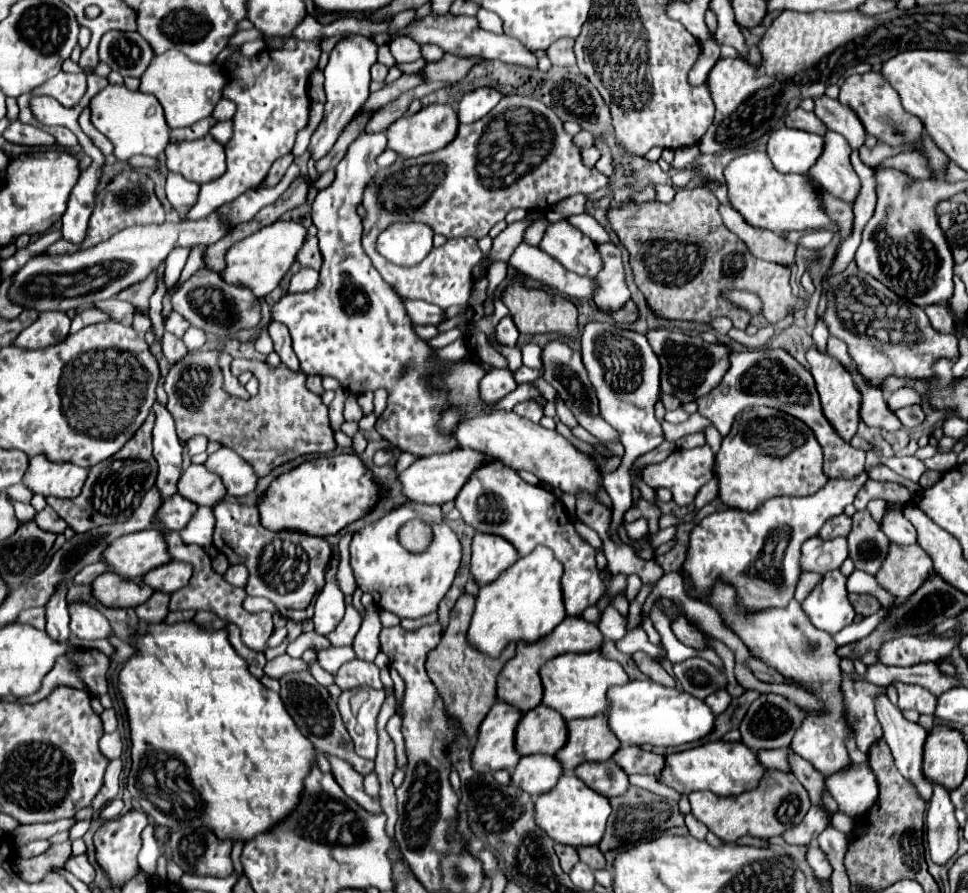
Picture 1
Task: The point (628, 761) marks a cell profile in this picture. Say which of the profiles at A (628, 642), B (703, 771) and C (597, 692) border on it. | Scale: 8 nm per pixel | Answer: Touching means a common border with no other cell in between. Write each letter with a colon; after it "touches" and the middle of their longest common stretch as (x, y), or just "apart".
A: apart
B: touches (663, 764)
C: apart

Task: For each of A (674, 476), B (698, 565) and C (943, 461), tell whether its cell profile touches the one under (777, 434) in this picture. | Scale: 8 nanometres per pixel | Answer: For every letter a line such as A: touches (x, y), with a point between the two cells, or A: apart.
A: touches (713, 467)
B: touches (774, 497)
C: apart

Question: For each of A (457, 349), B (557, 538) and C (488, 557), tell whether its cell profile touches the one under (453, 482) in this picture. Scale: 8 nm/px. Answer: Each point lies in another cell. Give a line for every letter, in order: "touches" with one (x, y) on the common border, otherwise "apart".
A: apart
B: touches (469, 476)
C: apart

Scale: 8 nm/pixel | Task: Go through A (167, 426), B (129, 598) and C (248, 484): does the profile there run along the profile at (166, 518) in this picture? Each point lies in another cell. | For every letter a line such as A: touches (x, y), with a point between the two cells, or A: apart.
A: touches (169, 497)
B: apart
C: apart

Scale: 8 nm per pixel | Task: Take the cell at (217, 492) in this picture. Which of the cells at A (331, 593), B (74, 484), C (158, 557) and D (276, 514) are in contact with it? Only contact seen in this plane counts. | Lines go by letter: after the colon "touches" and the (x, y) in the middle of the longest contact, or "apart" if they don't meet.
A: apart
B: apart
C: apart
D: apart

